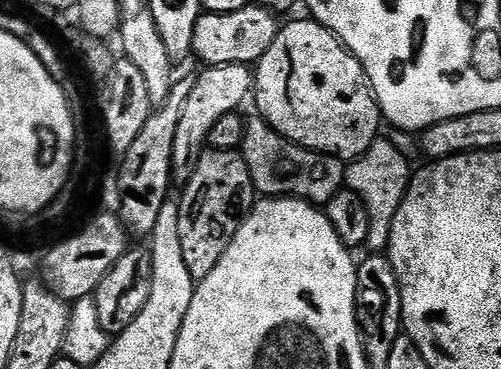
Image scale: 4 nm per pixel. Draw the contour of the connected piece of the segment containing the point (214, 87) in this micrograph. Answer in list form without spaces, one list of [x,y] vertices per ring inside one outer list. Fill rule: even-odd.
[[[223,64],[222,66],[211,66],[202,69],[202,74],[196,75],[197,83],[195,88],[191,88],[191,96],[187,96],[187,104],[183,104],[183,116],[179,116],[179,128],[175,132],[175,148],[171,152],[171,164],[173,165],[174,183],[178,182],[178,187],[184,188],[195,176],[195,168],[199,168],[199,160],[209,146],[209,133],[211,128],[218,120],[223,120],[223,116],[240,111],[241,105],[245,102],[245,97],[250,97],[251,91],[255,86],[255,74],[249,66],[239,64]]]

